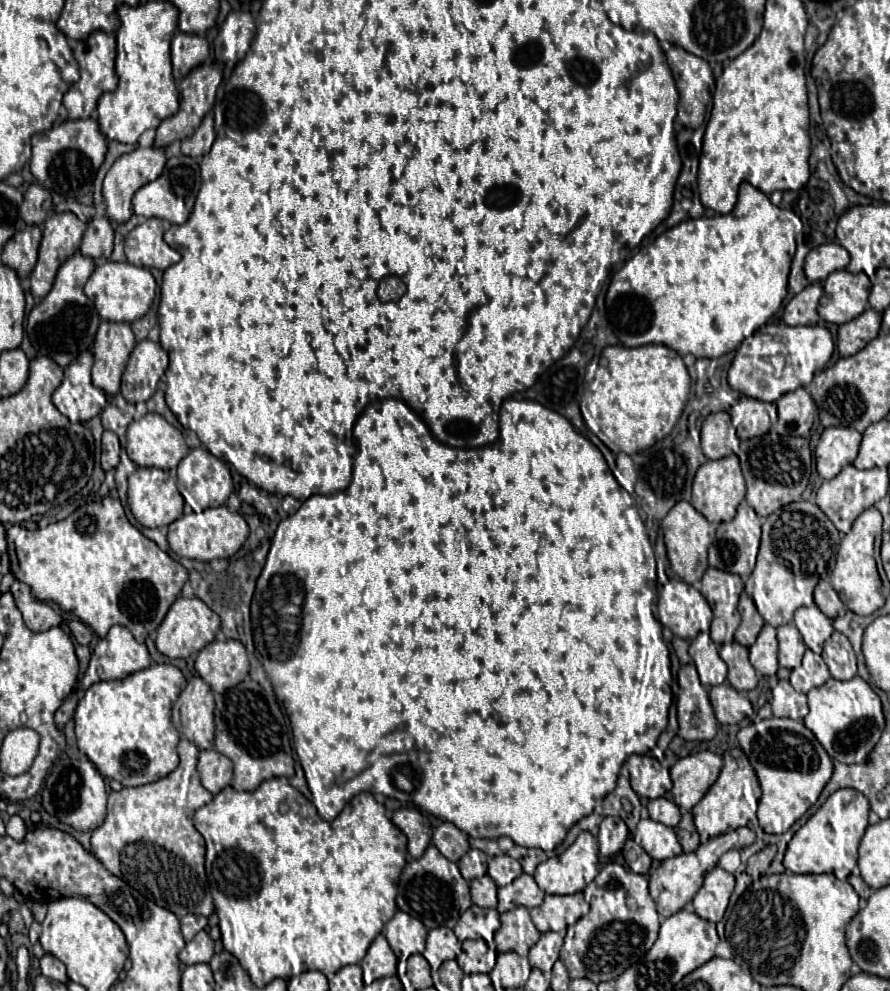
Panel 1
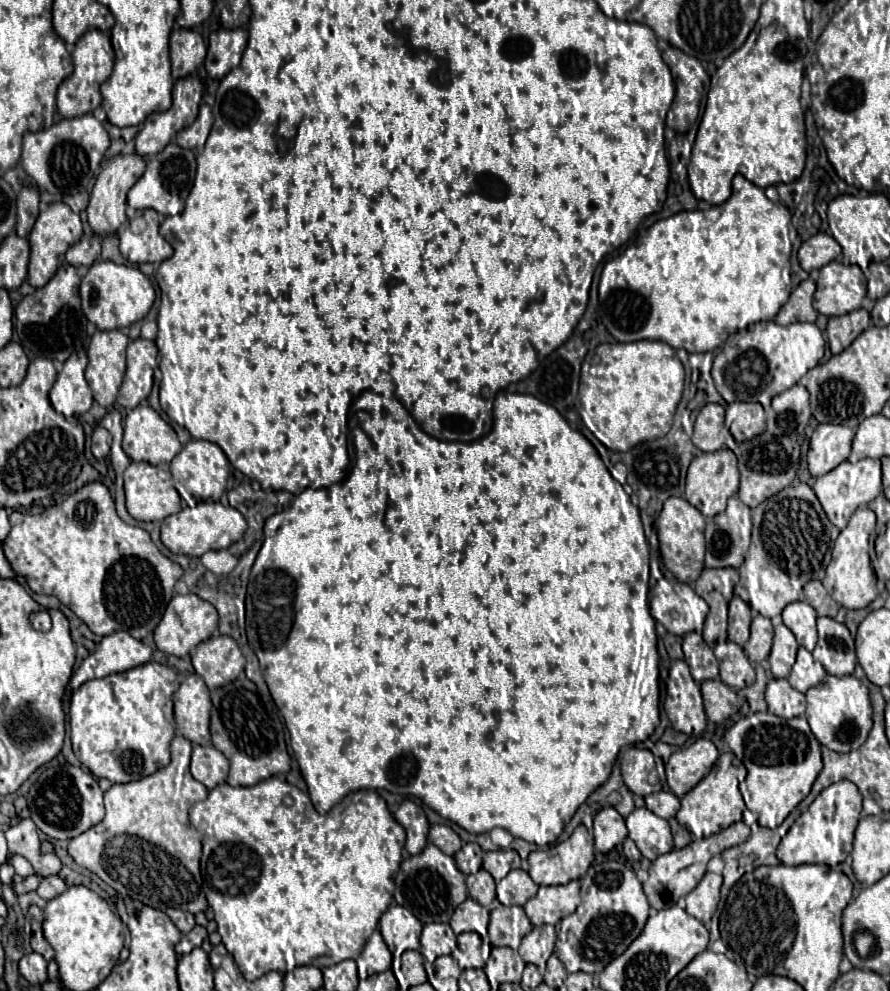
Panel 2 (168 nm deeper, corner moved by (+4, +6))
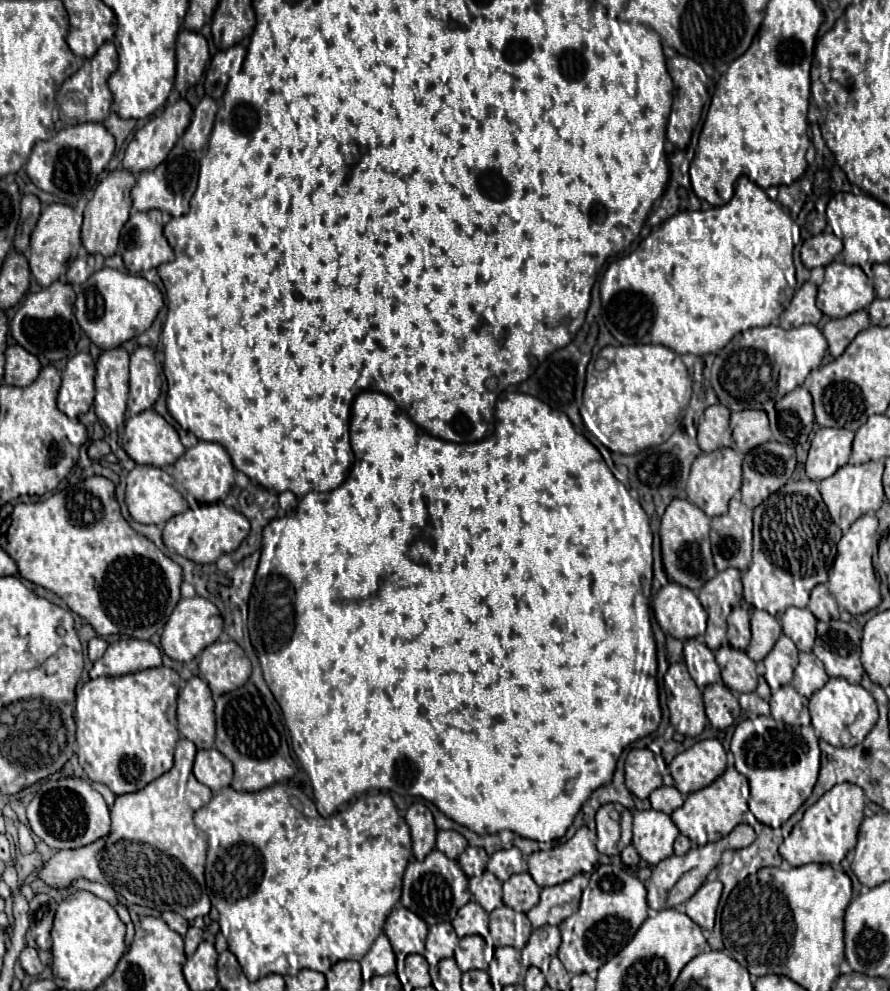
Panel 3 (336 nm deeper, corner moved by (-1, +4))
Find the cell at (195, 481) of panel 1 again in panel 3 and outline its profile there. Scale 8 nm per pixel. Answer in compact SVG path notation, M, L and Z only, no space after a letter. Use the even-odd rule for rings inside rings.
M198 442L196 446L188 448L170 468L168 468L170 476L174 478L176 484L180 484L179 492L188 502L189 508L198 508L204 504L222 502L232 484L234 484L234 466L232 460L228 456L228 452L216 444L216 442Z

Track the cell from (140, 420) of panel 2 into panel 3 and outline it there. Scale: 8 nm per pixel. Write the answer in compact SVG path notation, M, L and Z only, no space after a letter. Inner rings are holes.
M144 410L126 420L122 448L136 464L158 468L174 464L184 454L178 432L152 410Z

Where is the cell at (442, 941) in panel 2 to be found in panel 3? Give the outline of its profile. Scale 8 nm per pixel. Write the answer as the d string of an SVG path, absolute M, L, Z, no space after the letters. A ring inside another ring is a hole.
M442 922L430 928L428 940L426 940L426 952L423 956L430 966L436 966L442 958L452 958L456 946L458 946L458 936L452 924Z

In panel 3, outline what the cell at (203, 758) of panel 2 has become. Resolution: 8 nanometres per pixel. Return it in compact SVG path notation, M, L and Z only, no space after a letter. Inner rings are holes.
M216 748L198 750L194 762L194 776L198 782L206 784L214 794L218 794L232 782L232 762Z

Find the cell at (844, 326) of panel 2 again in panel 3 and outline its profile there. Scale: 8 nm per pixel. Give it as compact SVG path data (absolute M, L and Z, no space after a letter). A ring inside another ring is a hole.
M860 310L860 312L854 312L842 320L830 320L822 334L824 338L828 340L828 350L834 358L838 358L846 346L854 340L854 336L862 330L870 328L870 320L868 320L868 312L866 310Z

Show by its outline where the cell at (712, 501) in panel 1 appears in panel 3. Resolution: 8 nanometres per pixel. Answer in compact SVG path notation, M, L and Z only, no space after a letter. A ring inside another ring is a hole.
M720 448L708 454L700 454L692 464L690 478L686 484L688 502L702 508L708 516L726 514L730 498L740 490L740 484L742 484L742 460L744 460L744 454L732 448Z

